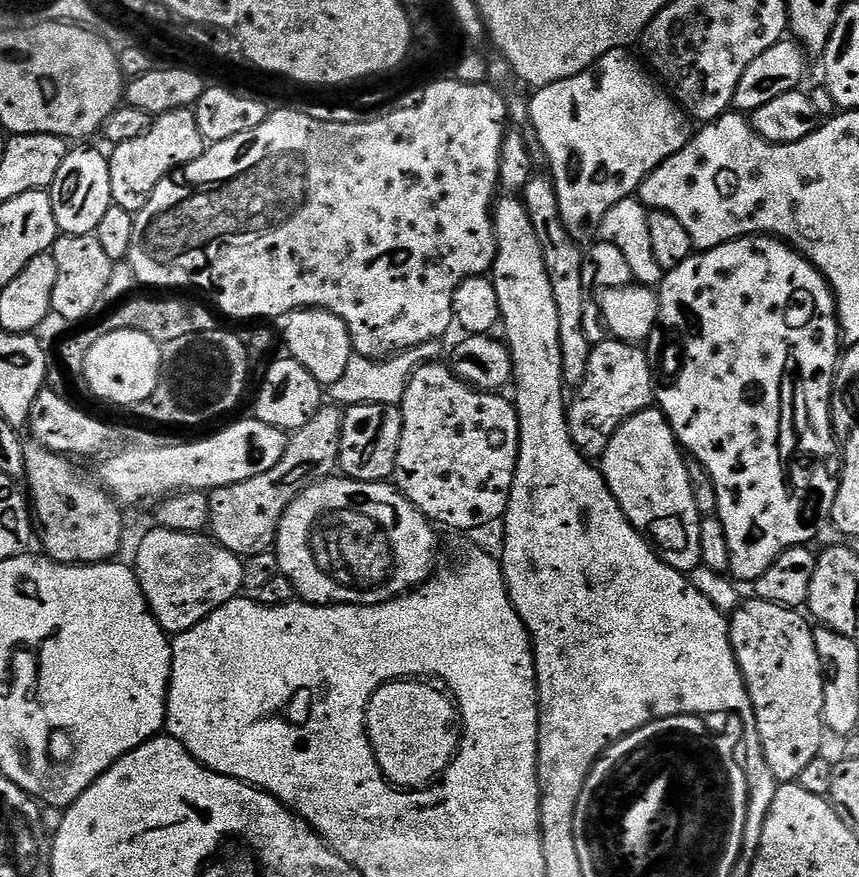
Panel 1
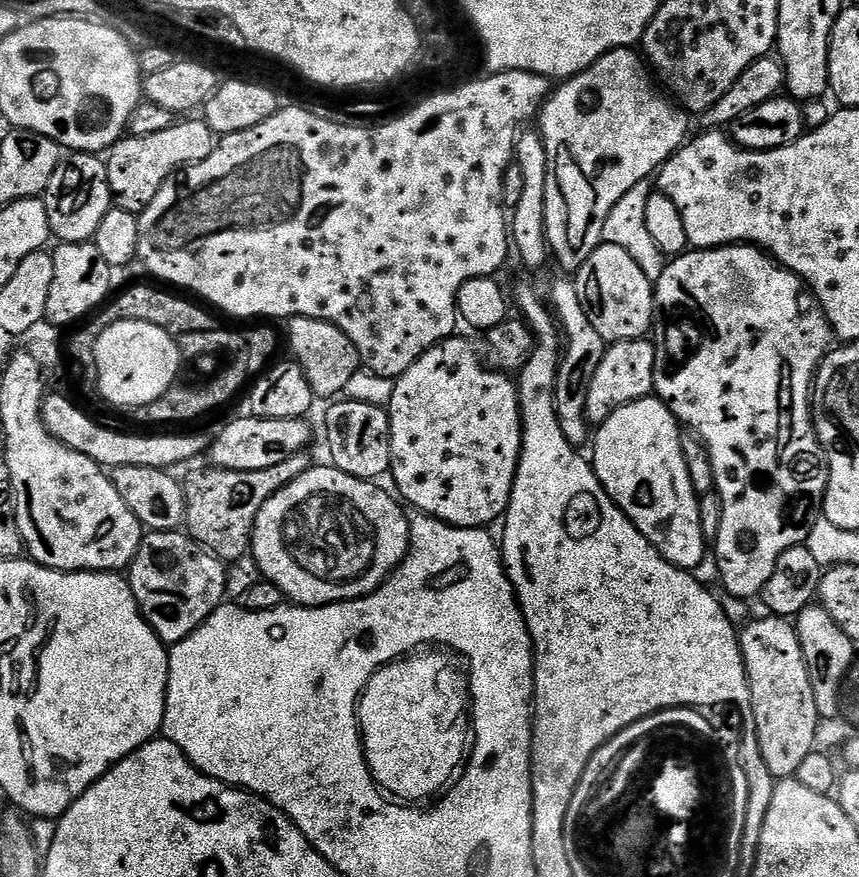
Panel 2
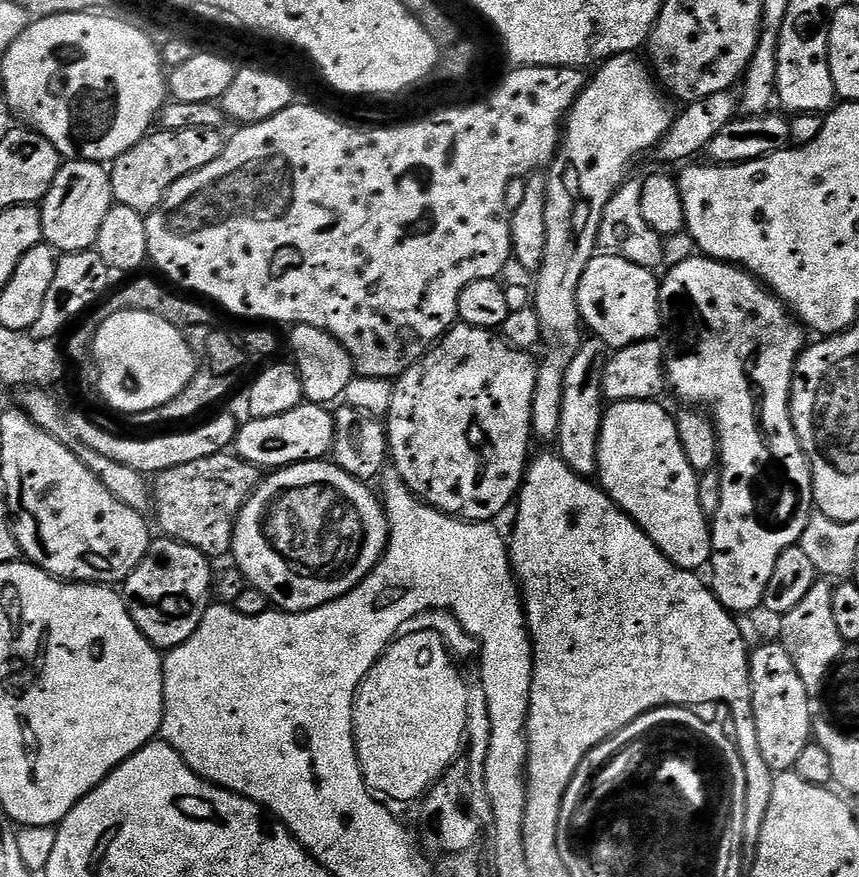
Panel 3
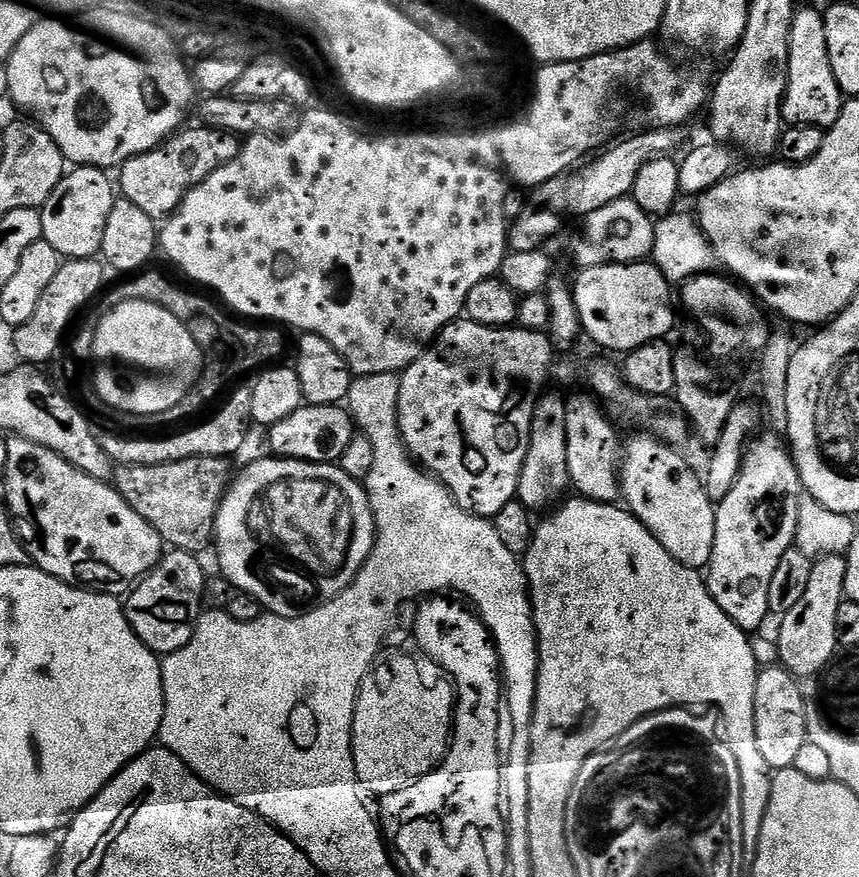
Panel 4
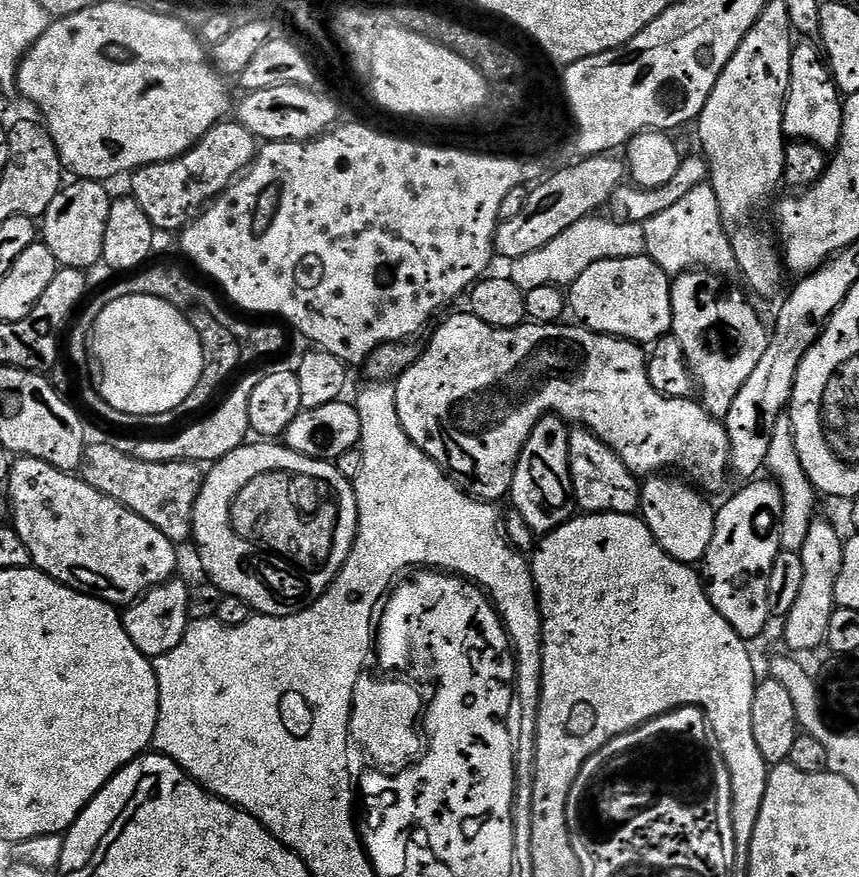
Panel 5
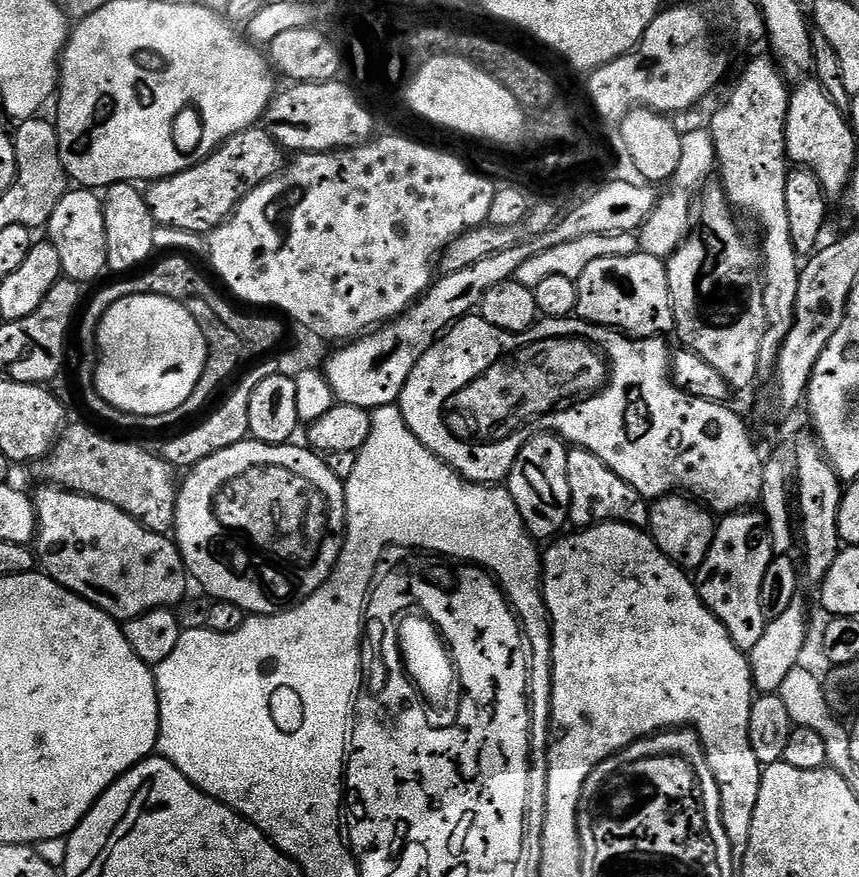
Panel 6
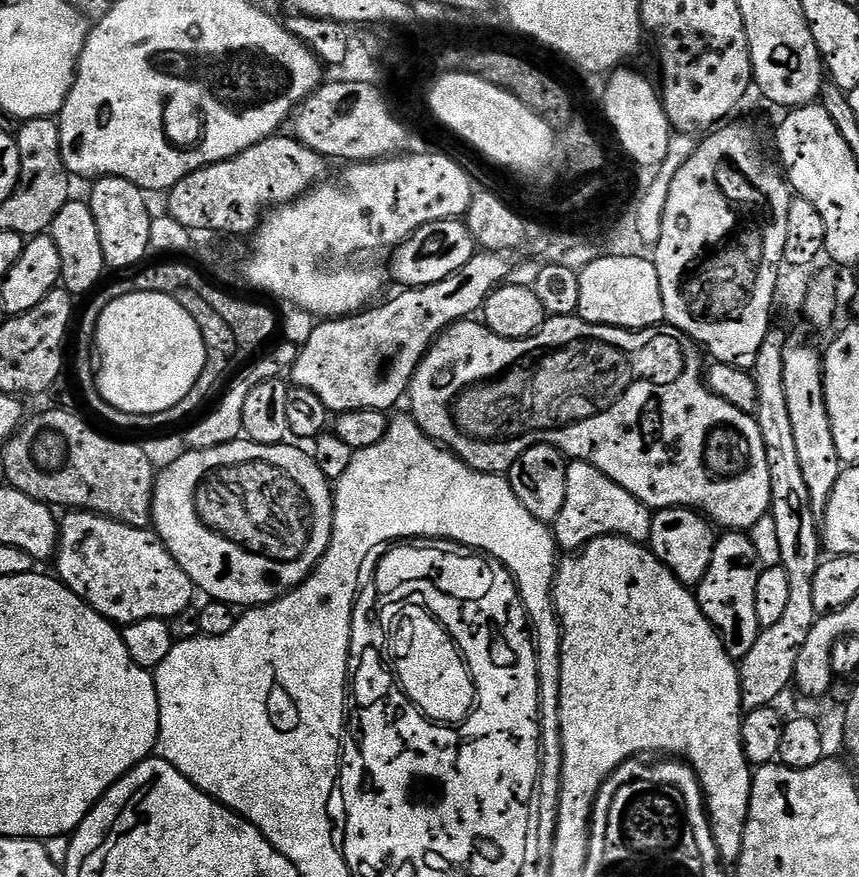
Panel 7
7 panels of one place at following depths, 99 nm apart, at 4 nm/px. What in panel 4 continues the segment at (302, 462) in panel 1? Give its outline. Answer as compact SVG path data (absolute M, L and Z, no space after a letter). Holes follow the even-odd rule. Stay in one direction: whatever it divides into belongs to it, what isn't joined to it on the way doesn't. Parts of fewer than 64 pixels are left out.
M195 456L194 458L186 458L178 462L166 462L165 464L125 464L117 467L114 472L114 487L119 492L120 497L126 501L138 514L142 514L142 518L146 518L146 522L150 522L150 526L154 526L154 530L159 534L161 540L169 549L179 550L182 552L199 553L199 548L204 548L213 543L214 533L216 531L216 515L220 509L220 500L228 491L230 483L230 472L228 476L229 461L222 456Z

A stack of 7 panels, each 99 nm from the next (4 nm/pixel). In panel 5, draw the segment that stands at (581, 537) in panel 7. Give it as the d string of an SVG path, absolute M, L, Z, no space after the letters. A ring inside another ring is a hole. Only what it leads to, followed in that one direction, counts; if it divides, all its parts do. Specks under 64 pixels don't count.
M576 426L569 431L568 457L572 498L581 513L613 512L627 516L639 513L640 484L637 477L620 461L616 451L606 442L599 440L589 428Z

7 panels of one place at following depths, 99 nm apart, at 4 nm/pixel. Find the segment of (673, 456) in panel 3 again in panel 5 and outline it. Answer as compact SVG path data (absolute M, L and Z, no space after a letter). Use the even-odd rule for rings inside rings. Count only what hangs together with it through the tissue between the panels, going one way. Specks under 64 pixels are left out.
M652 474L645 479L648 481L640 484L639 515L662 546L662 550L670 554L670 558L689 566L696 566L703 561L710 546L710 538L714 538L717 509L714 504L712 508L703 491L697 490L683 479L671 480L668 476L671 475Z

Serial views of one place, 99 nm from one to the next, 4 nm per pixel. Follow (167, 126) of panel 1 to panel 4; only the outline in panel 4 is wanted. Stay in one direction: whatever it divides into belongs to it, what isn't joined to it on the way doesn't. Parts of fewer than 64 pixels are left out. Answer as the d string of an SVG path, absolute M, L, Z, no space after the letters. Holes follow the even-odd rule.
M185 127L183 130L173 132L157 148L130 158L118 169L119 195L126 202L134 202L134 206L140 207L145 214L150 214L150 218L154 221L167 220L178 210L186 193L194 190L194 186L210 178L214 170L226 166L226 162L230 162L240 153L242 140L235 132L219 132L213 128L195 127Z

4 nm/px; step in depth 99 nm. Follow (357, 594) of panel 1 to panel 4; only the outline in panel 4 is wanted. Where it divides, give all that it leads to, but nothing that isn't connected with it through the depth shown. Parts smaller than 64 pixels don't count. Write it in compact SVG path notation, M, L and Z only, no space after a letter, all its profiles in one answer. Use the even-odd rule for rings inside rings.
M267 458L268 460L256 460L248 464L240 473L235 473L234 479L228 485L228 491L220 500L220 509L216 515L216 531L214 533L214 549L216 556L220 559L219 575L226 577L236 587L237 593L245 596L252 596L260 603L261 609L267 610L274 616L285 616L294 618L303 616L305 612L311 612L313 608L321 608L326 602L330 602L362 570L366 558L372 552L376 541L376 523L372 507L368 501L368 494L365 485L359 480L350 478L336 464L310 464L306 460L285 460L283 458Z

